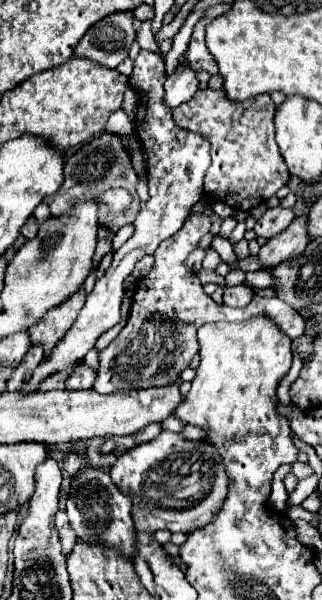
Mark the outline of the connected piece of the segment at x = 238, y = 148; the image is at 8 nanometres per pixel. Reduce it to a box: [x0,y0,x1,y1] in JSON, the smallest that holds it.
[172,89,290,211]

